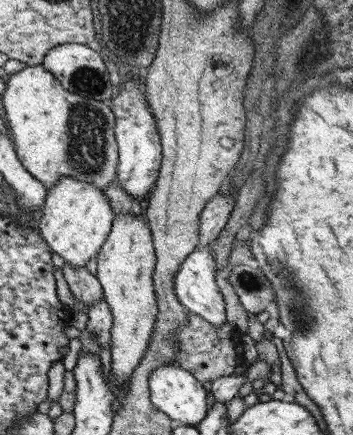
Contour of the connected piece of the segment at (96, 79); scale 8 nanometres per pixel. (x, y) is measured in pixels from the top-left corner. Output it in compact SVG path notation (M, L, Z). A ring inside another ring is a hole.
M79 43L62 44L48 50L44 56L44 69L48 69L64 89L70 93L86 97L86 99L95 99L100 102L110 102L115 95L115 87L110 82L110 75L106 70L106 65L102 60L101 52L96 52L87 45Z

